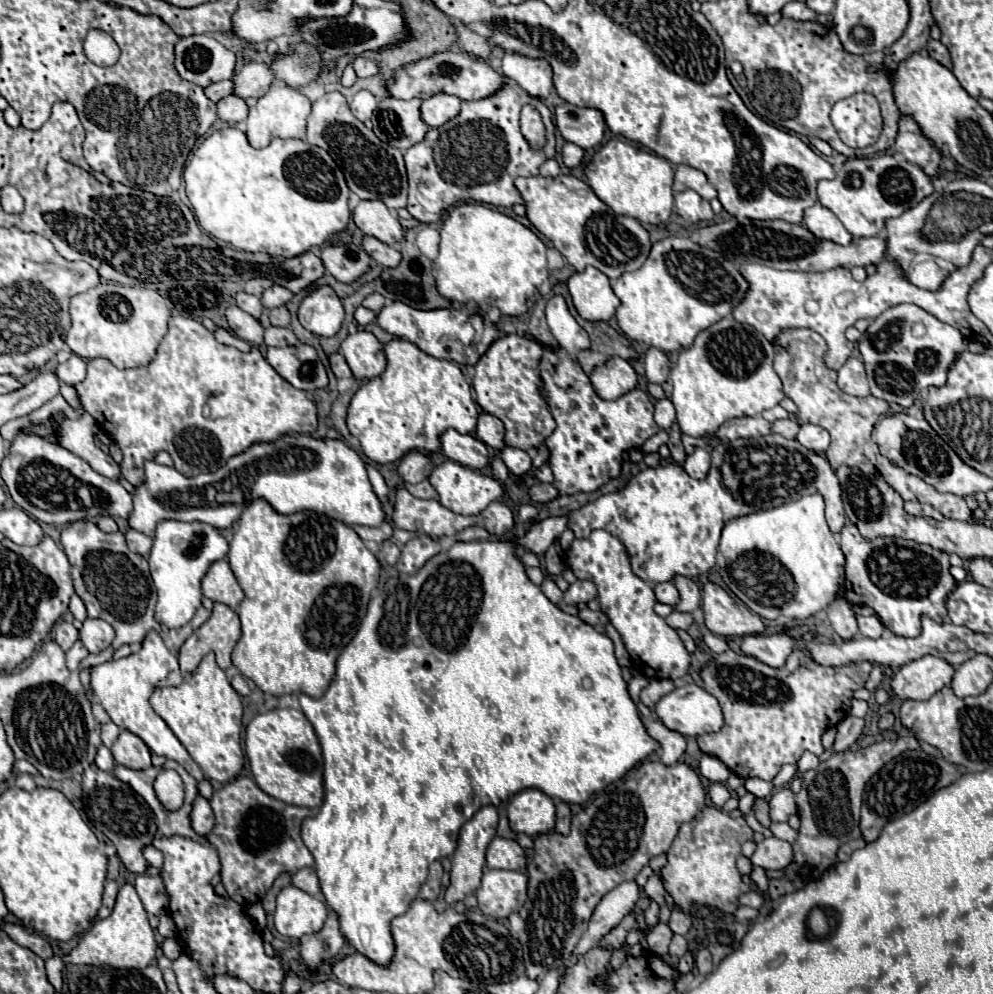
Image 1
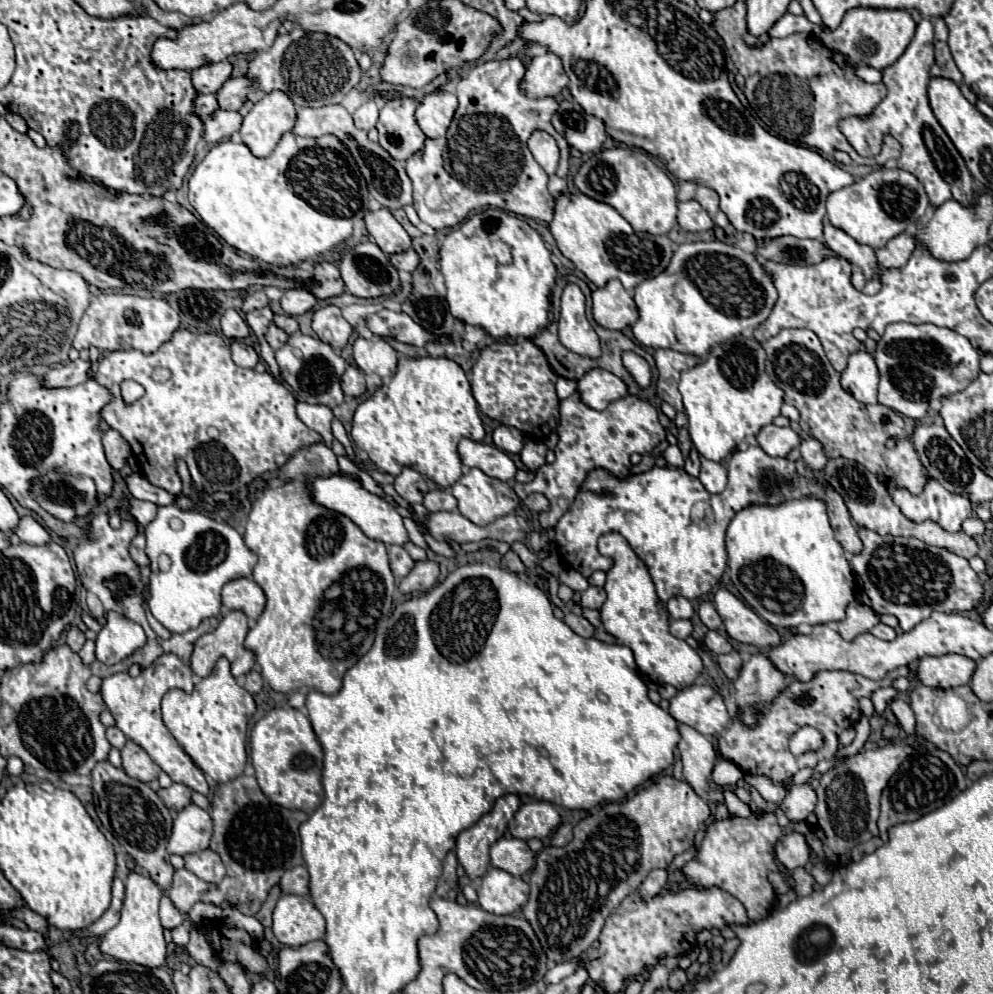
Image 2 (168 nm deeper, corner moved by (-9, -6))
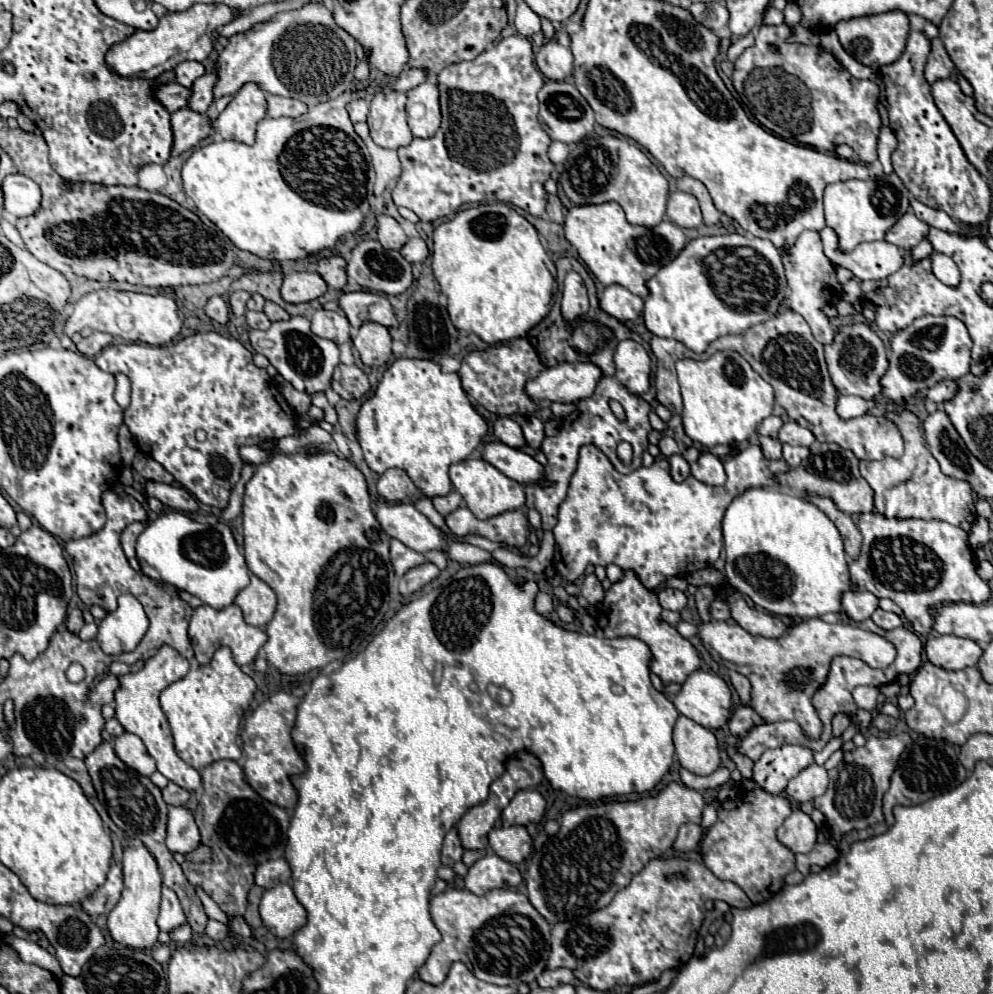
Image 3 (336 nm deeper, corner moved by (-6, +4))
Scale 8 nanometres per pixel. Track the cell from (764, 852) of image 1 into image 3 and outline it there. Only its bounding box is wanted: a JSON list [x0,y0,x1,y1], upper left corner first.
[777,810,819,854]

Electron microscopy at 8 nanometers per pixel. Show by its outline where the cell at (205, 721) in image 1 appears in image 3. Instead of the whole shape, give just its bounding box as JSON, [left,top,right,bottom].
[161,646,257,770]

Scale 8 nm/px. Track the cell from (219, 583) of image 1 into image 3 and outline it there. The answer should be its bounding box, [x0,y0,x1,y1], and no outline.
[235,574,277,628]

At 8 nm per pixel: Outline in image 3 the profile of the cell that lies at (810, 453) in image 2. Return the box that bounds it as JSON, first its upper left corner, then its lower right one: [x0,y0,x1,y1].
[783,444,809,466]

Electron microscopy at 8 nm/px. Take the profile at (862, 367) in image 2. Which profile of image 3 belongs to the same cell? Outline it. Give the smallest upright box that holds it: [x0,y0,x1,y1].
[825,322,887,400]

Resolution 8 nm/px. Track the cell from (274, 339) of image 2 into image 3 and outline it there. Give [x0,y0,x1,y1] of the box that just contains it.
[245,310,271,330]

